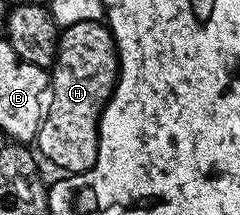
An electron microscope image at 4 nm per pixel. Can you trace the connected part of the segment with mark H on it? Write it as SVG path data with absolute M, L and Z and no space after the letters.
M101 20L75 22L61 28L57 37L57 58L51 69L51 95L47 100L45 116L41 119L41 128L37 131L35 148L42 157L46 156L51 163L65 174L86 172L95 166L97 161L97 127L103 110L117 85L117 47L109 32L108 23Z

